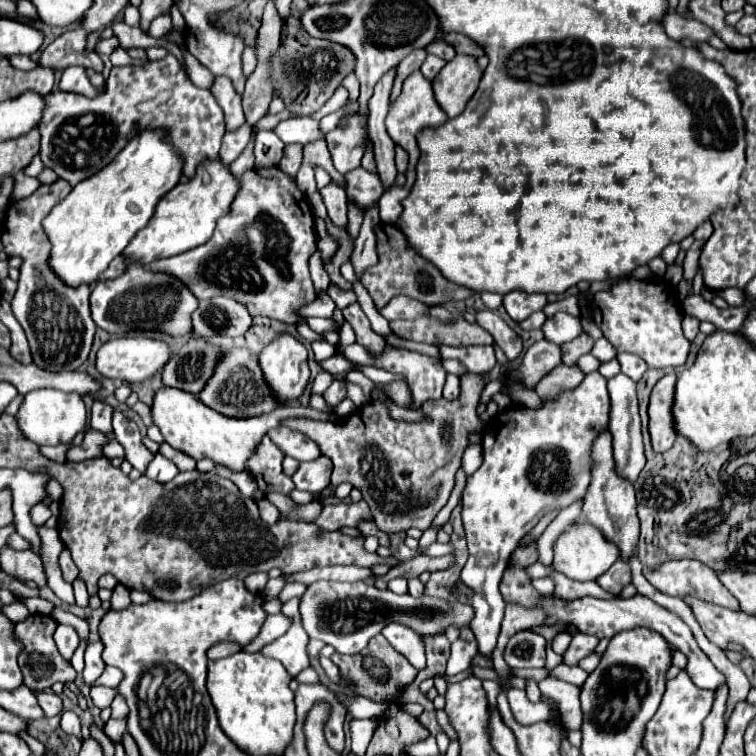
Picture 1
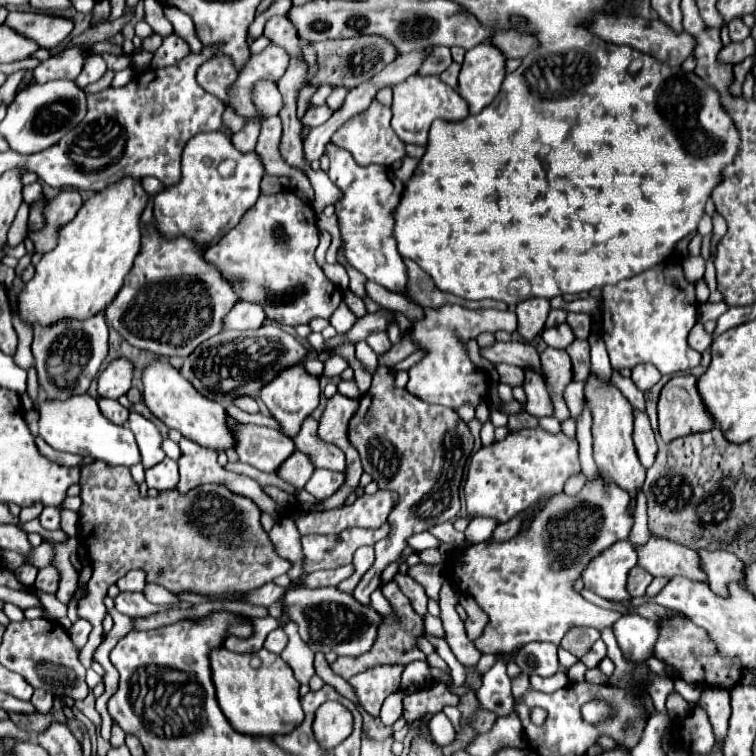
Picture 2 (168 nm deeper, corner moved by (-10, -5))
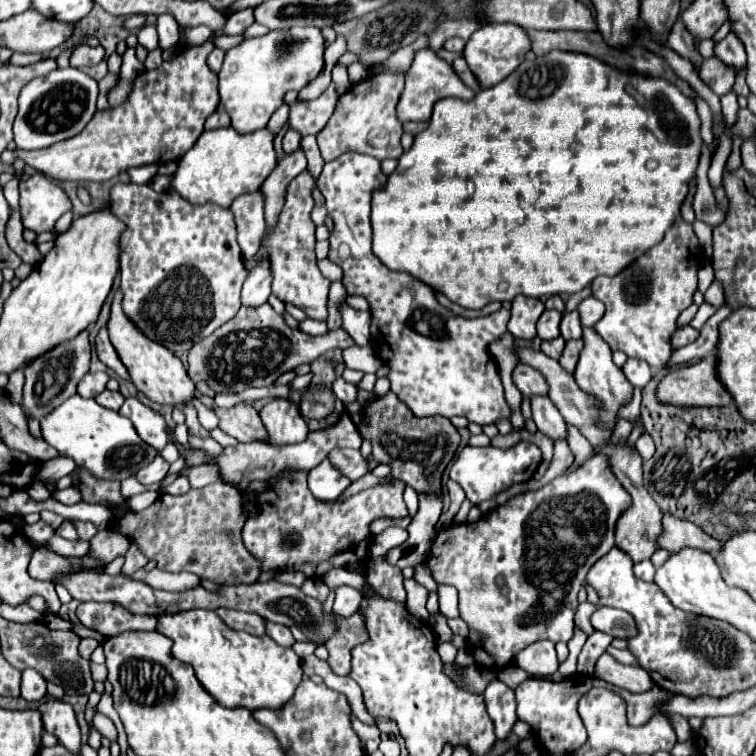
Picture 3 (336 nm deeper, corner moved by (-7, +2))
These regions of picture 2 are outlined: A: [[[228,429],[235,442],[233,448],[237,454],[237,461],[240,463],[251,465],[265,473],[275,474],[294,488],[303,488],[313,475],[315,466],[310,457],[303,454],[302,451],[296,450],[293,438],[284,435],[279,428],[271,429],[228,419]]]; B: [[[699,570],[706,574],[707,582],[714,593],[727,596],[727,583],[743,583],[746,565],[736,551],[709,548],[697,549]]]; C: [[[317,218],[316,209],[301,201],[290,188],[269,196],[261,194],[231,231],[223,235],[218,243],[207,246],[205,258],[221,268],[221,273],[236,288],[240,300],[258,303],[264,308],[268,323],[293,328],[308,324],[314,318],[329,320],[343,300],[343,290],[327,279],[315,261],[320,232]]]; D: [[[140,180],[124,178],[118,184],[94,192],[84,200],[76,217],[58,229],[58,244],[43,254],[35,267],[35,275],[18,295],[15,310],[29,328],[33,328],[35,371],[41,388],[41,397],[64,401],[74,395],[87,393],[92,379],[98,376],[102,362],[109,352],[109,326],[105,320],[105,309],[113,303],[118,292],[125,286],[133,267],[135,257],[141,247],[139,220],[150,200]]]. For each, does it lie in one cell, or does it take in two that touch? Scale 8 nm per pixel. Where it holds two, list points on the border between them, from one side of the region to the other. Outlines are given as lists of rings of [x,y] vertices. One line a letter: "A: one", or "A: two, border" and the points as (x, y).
A: two, border (295, 450), (277, 467), (275, 473)
B: one
C: one
D: two, border (104, 314), (95, 314), (82, 321), (63, 320), (49, 326), (35, 324), (32, 327)

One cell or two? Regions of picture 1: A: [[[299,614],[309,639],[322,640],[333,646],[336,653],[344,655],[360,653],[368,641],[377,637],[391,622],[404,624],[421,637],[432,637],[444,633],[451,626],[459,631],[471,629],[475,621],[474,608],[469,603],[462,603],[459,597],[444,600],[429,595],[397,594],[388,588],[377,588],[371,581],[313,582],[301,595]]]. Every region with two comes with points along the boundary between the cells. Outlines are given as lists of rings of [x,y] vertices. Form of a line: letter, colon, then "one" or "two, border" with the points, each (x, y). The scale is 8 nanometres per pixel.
A: one

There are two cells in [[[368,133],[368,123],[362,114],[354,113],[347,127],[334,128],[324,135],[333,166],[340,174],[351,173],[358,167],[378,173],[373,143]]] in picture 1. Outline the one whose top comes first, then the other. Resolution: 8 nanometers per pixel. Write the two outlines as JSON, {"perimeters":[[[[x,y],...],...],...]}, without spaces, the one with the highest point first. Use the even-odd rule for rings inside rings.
{"perimeters":[[[[354,113],[347,127],[334,128],[323,137],[328,144],[333,166],[340,174],[345,175],[361,167],[361,159],[366,147],[364,122],[362,114]]],[[[364,122],[363,130],[365,130],[365,151],[361,159],[361,167],[366,169],[367,172],[378,173],[376,159],[374,157],[374,149],[372,140],[370,140],[368,132],[368,123]]]]}

